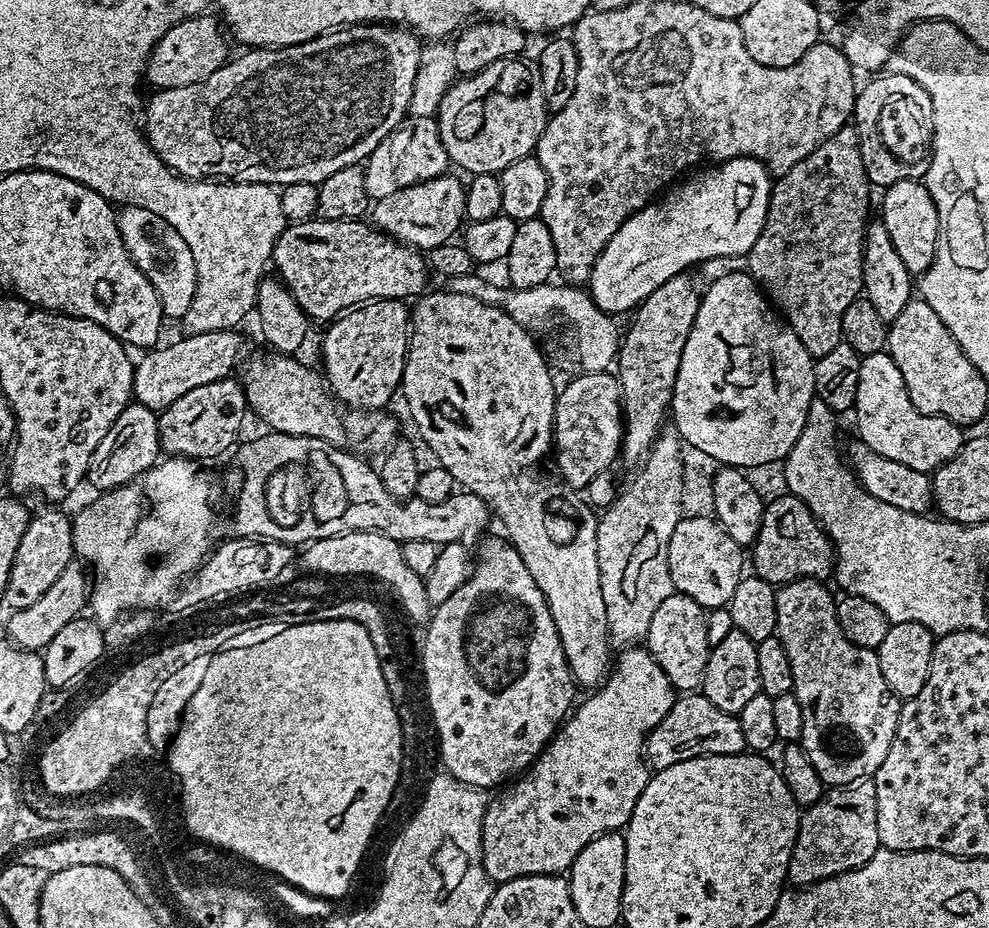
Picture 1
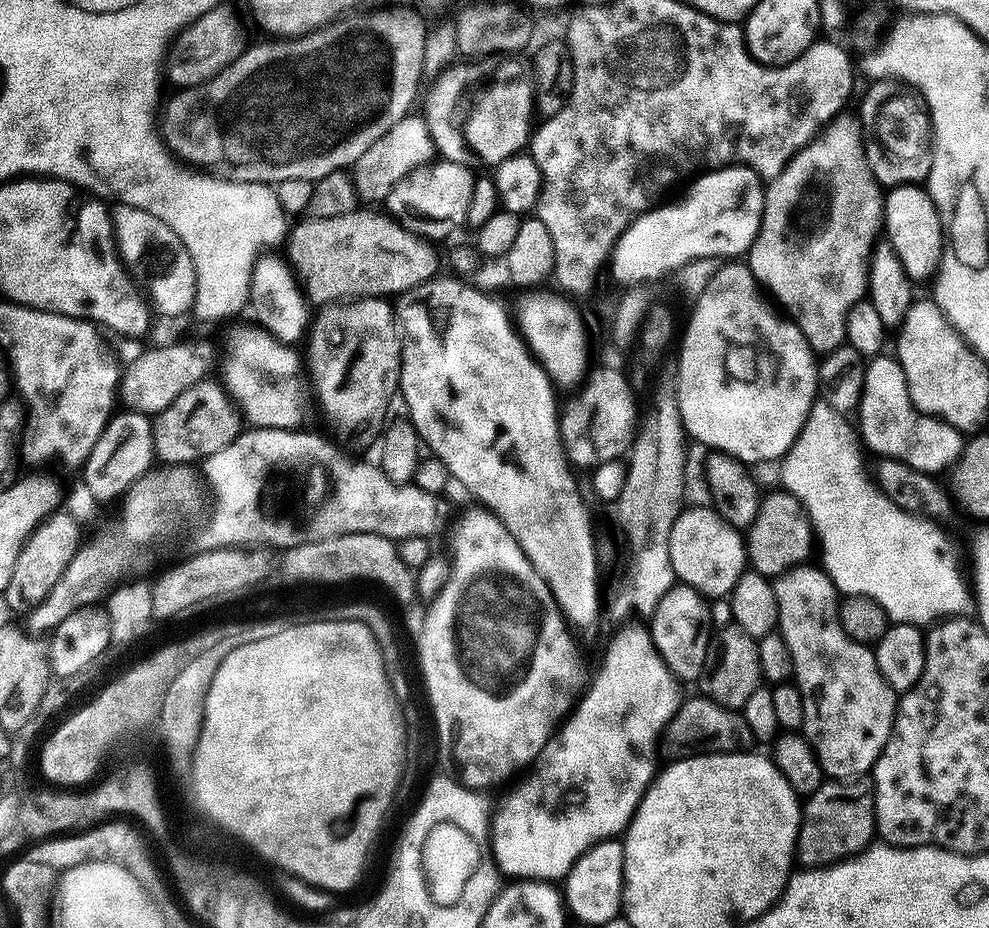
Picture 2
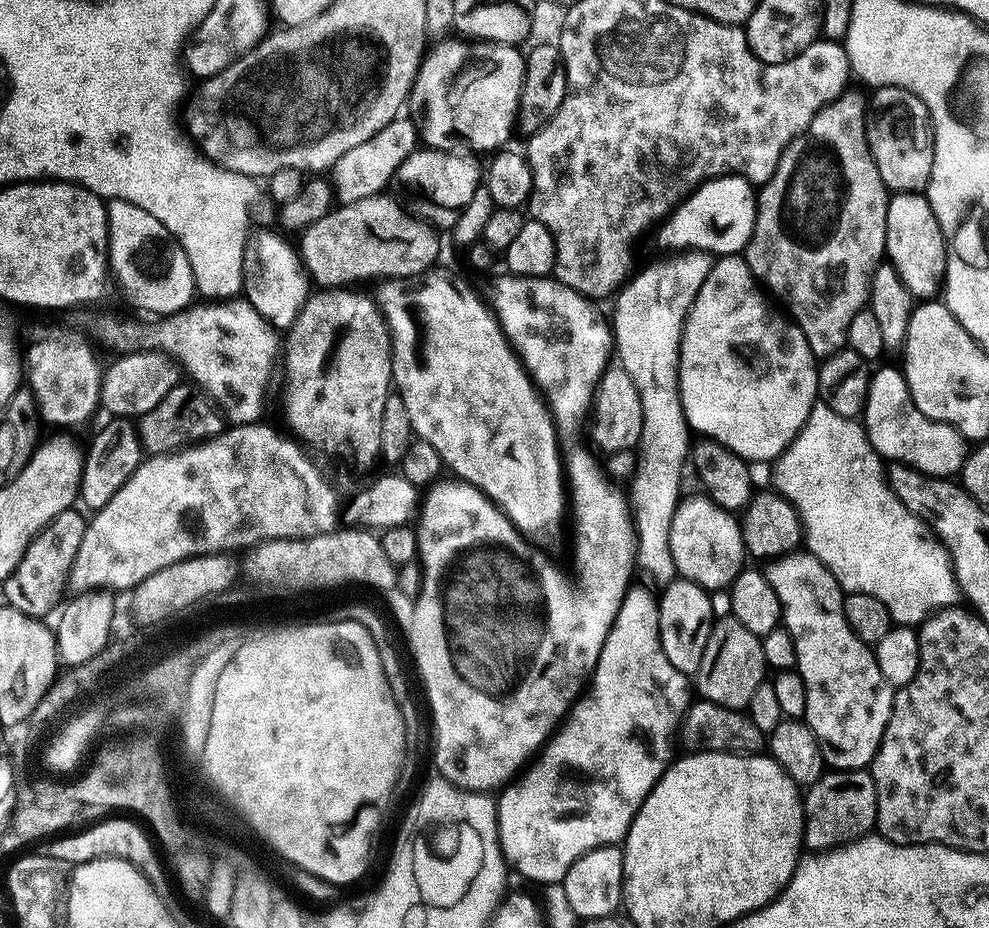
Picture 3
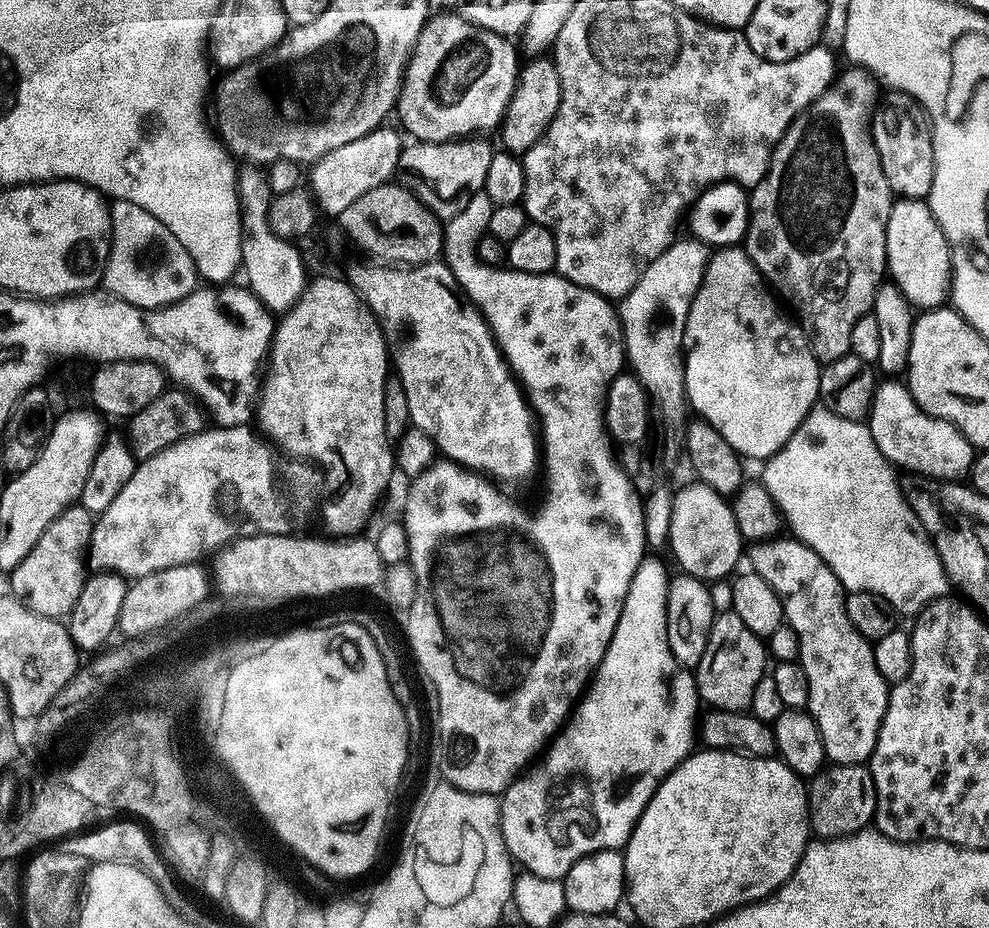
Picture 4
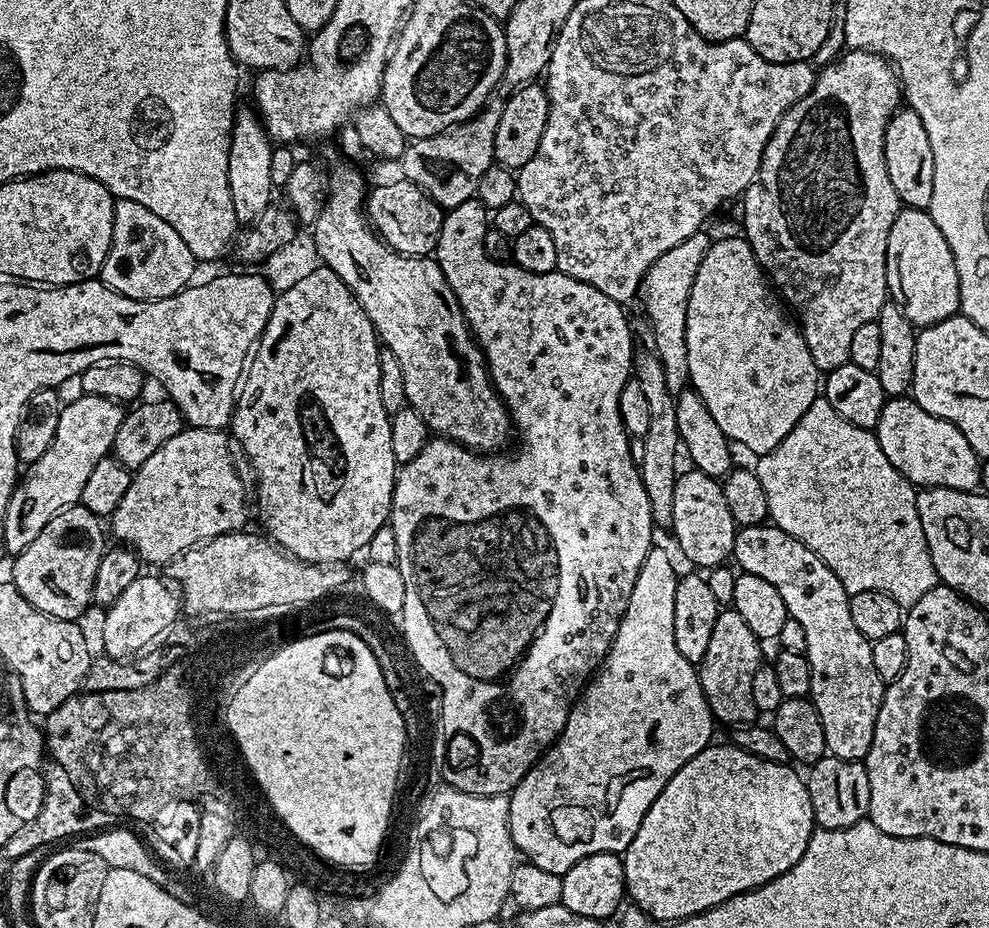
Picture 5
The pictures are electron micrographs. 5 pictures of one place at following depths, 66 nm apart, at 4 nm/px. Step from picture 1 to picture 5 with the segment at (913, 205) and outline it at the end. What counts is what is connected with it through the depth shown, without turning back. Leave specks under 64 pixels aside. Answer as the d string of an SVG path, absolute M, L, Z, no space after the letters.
M901 207L886 242L886 282L889 297L912 324L937 324L960 312L960 279L954 254L931 212Z

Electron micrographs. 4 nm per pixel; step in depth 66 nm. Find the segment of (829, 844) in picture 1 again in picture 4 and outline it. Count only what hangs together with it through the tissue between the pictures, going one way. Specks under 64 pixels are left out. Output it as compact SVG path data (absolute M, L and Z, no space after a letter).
M829 763L811 777L808 789L808 823L820 838L863 832L876 815L876 791L872 771L864 764Z

